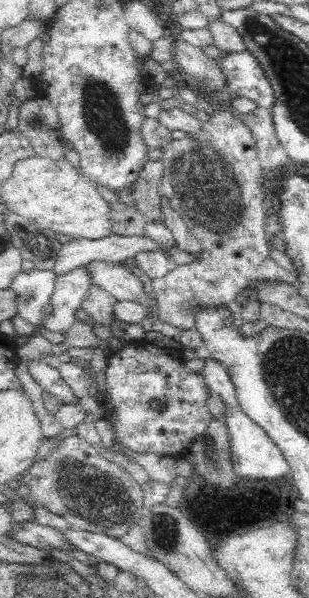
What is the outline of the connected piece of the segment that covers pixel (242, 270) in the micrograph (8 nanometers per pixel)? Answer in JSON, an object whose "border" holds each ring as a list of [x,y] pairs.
{"border":[[[180,37],[178,40],[174,41],[174,59],[177,66],[177,70],[181,71],[192,84],[203,84],[203,86],[207,87],[209,92],[213,92],[213,96],[217,98],[215,101],[215,110],[214,115],[210,116],[210,120],[206,122],[202,122],[202,128],[198,131],[189,132],[187,136],[182,139],[174,139],[169,143],[169,145],[165,145],[161,147],[162,157],[164,164],[164,172],[162,175],[162,179],[160,181],[160,195],[163,198],[167,198],[169,200],[169,206],[173,208],[173,210],[179,213],[179,216],[183,218],[185,224],[189,226],[189,231],[193,234],[199,241],[202,247],[201,251],[201,259],[199,261],[193,262],[193,265],[185,265],[185,267],[181,267],[181,273],[178,275],[183,275],[185,277],[185,281],[177,282],[180,285],[181,289],[197,289],[191,291],[173,291],[173,283],[175,283],[175,277],[173,275],[165,275],[165,277],[159,278],[156,280],[152,280],[152,287],[155,294],[155,298],[157,301],[157,315],[161,321],[165,323],[169,323],[169,325],[177,327],[179,330],[187,330],[187,329],[196,329],[194,327],[194,311],[191,311],[191,303],[193,303],[193,307],[195,306],[203,306],[203,308],[214,308],[215,306],[220,306],[221,304],[227,305],[229,302],[233,301],[235,297],[239,296],[240,293],[245,289],[246,285],[253,280],[263,280],[263,279],[288,279],[290,275],[283,267],[279,266],[273,258],[269,255],[269,248],[267,248],[267,236],[265,236],[265,221],[268,215],[268,211],[270,209],[270,205],[272,204],[272,197],[270,194],[270,189],[266,184],[266,178],[262,173],[261,167],[259,167],[259,162],[257,161],[257,146],[255,138],[252,136],[251,130],[247,127],[247,124],[244,122],[245,114],[238,114],[235,111],[235,108],[232,106],[232,102],[234,99],[228,95],[228,89],[226,89],[228,81],[223,77],[221,73],[221,69],[218,66],[218,60],[208,57],[200,47],[191,45],[188,41],[182,40]]]}

